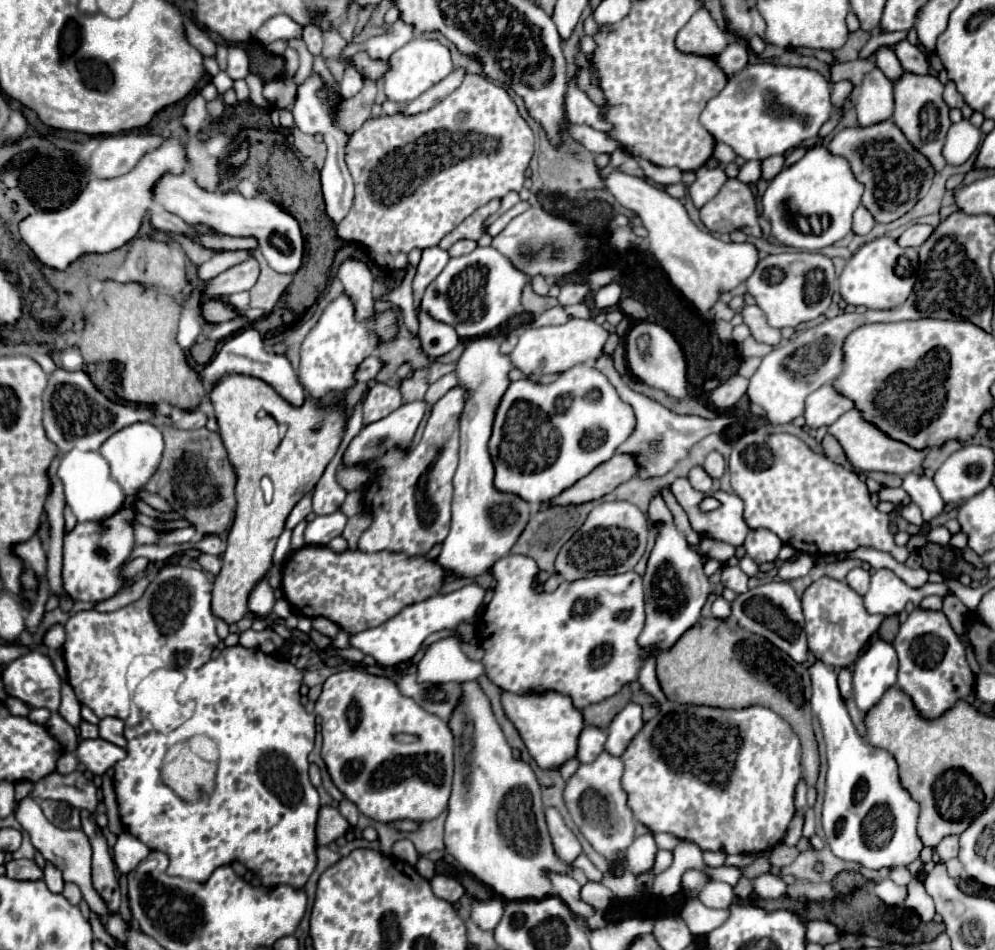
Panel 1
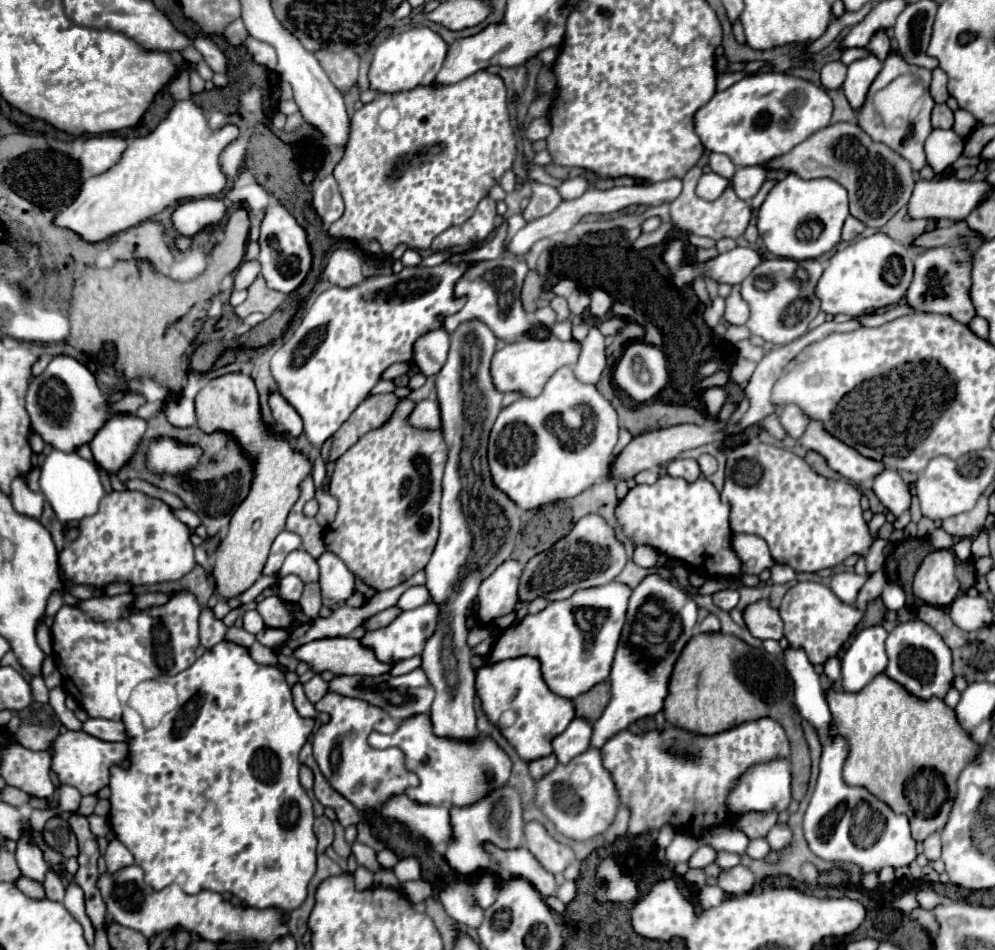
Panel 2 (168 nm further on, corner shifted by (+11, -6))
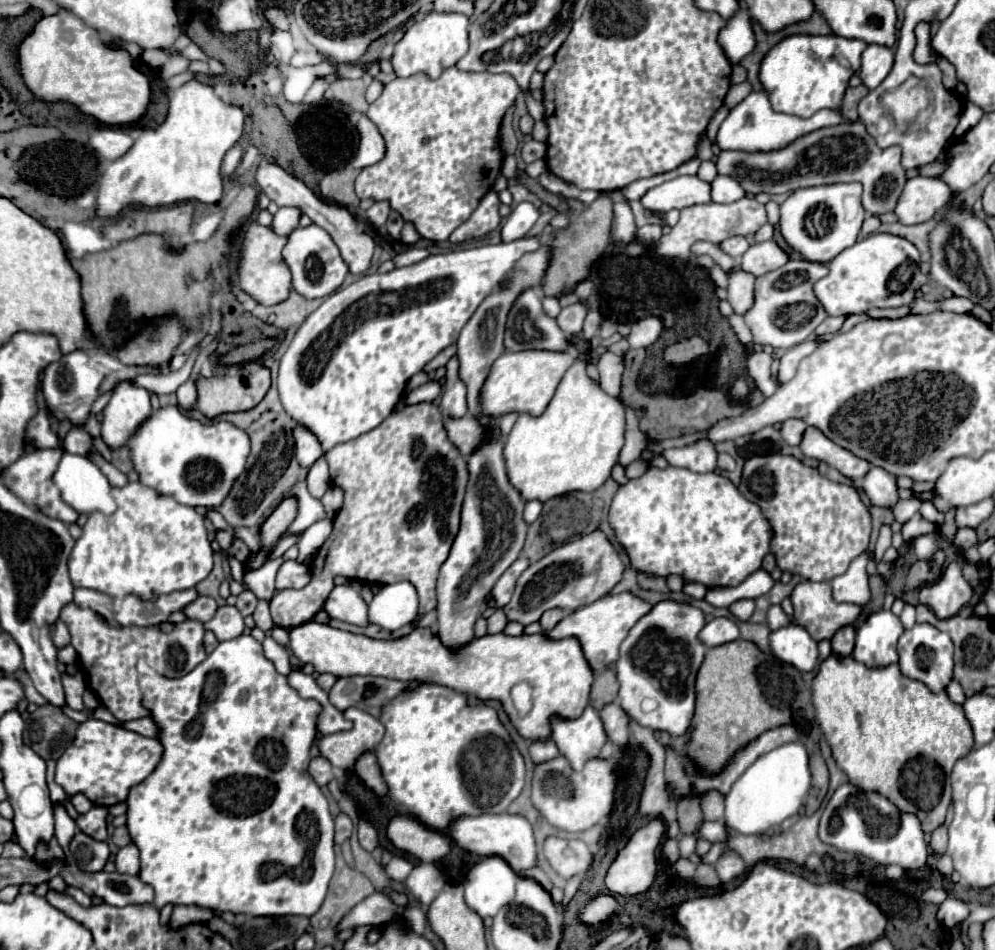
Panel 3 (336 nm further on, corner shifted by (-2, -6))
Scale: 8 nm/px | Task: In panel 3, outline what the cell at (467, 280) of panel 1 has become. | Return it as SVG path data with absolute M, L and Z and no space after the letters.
M527 287L519 293L515 299L509 315L507 315L507 329L505 329L505 349L507 351L525 351L525 349L553 349L553 351L565 351L569 347L567 337L551 319L545 315L541 307L541 291L537 295L535 287Z

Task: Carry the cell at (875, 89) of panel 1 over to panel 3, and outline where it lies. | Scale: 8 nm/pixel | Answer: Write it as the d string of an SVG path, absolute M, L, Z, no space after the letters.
M867 45L859 77L863 85L869 91L873 91L889 75L891 67L893 67L893 49L885 49L883 45Z

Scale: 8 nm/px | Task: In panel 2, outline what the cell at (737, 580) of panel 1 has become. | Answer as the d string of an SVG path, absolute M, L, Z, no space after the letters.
M720 591L720 593L714 593L712 595L714 599L714 605L720 607L722 611L732 611L736 605L738 605L738 591Z

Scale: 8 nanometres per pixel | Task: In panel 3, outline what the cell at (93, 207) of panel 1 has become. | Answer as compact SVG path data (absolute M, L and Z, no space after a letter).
M197 79L185 83L177 91L173 91L169 99L169 113L163 125L155 131L143 131L141 137L133 143L129 153L109 163L107 171L97 181L97 217L119 217L129 207L145 207L157 209L167 205L177 205L185 201L201 201L201 203L219 203L223 197L223 177L221 177L221 161L225 153L239 141L245 125L245 113L239 107L225 105L211 85L203 85Z

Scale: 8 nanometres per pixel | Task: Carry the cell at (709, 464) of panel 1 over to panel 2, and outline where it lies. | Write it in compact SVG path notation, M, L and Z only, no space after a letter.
M702 455L698 459L698 463L700 463L700 469L702 469L704 477L710 477L718 469L718 463L716 463L716 459L712 455Z

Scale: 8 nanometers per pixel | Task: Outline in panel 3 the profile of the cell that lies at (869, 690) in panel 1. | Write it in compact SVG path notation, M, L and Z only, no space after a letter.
M887 609L869 615L857 631L853 659L861 661L867 667L887 667L891 663L897 663L899 659L895 647L903 631L905 629L899 617Z

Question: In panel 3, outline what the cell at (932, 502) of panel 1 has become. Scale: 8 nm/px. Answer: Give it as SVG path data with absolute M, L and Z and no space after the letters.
M871 467L865 477L863 491L869 495L873 505L879 507L893 507L899 503L899 485L897 477L881 467Z

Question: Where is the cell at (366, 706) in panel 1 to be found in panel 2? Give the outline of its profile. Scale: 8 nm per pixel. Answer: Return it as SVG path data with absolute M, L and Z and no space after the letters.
M326 693L316 703L316 711L328 713L330 723L322 725L312 739L314 759L328 783L354 807L360 811L378 811L388 797L404 793L404 789L410 785L418 785L418 777L404 767L404 755L400 751L376 751L366 741L372 731L394 731L398 727L398 721L384 709L360 699Z

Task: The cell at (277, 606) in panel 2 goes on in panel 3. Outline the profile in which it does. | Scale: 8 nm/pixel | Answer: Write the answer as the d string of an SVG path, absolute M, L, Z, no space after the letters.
M427 403L409 405L399 413L387 417L377 429L371 431L371 439L365 445L365 453L361 457L347 455L347 443L333 447L327 451L327 463L331 471L331 479L345 493L345 501L337 517L333 519L333 533L323 543L315 559L311 561L311 583L299 591L279 591L271 599L271 617L277 627L293 629L307 621L311 621L321 609L325 599L333 589L333 577L355 577L363 583L399 583L409 581L419 595L419 613L413 625L419 625L425 613L429 613L435 605L435 583L441 565L449 555L449 547L459 529L459 511L467 485L467 467L463 455L457 447L447 439L443 419L433 413L433 407Z

